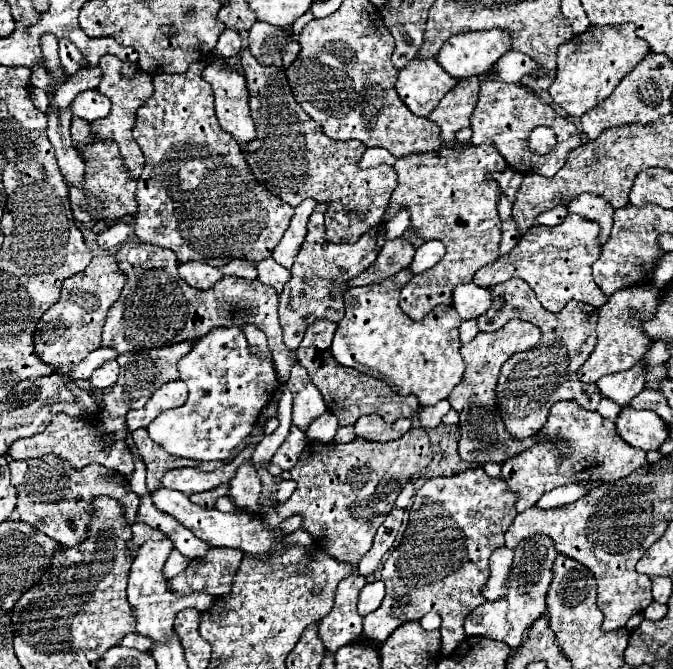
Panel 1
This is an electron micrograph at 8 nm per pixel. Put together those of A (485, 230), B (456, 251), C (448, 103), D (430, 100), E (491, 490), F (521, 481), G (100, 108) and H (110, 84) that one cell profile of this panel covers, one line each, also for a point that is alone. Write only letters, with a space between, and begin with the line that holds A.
A B
C
D
E
F
G
H

